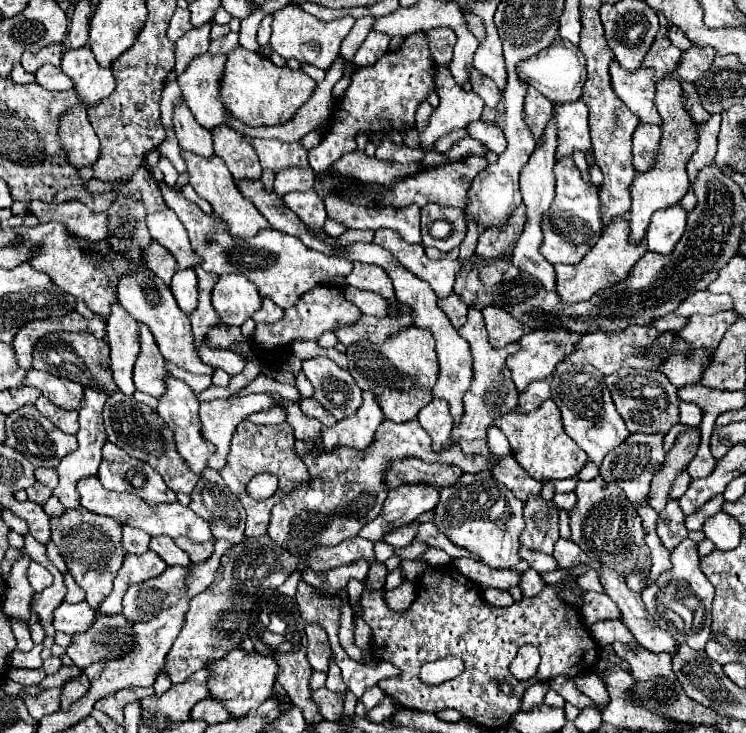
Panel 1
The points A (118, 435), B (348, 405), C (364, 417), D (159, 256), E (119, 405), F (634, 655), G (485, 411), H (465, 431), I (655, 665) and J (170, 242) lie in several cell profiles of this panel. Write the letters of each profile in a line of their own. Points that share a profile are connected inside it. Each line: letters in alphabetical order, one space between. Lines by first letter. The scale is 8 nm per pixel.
A E
B
C
D
F I
G H
J

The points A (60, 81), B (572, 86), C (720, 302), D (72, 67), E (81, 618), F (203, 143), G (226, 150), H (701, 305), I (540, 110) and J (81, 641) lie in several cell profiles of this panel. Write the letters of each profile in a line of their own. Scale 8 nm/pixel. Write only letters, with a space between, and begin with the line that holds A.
A
B
C H
D
E
F
G
I
J

